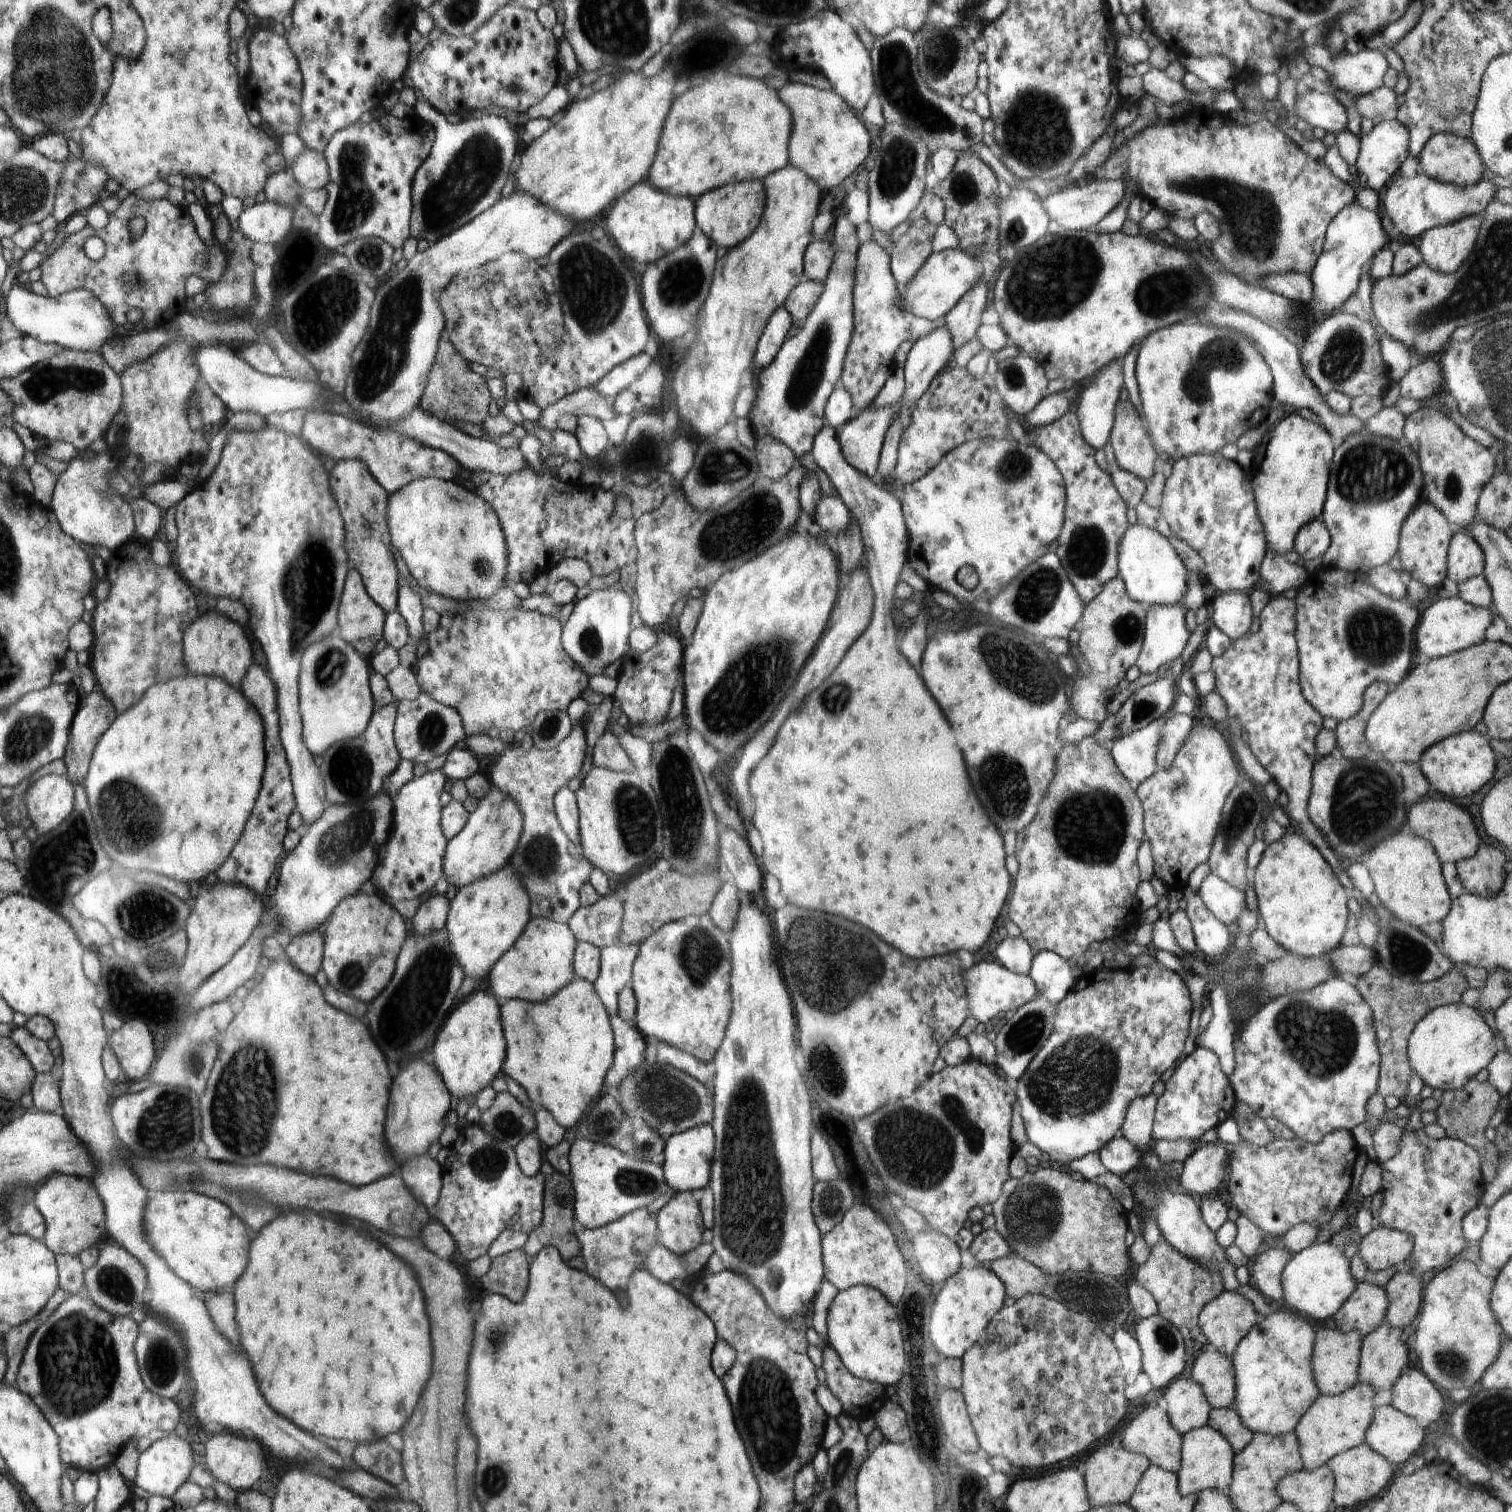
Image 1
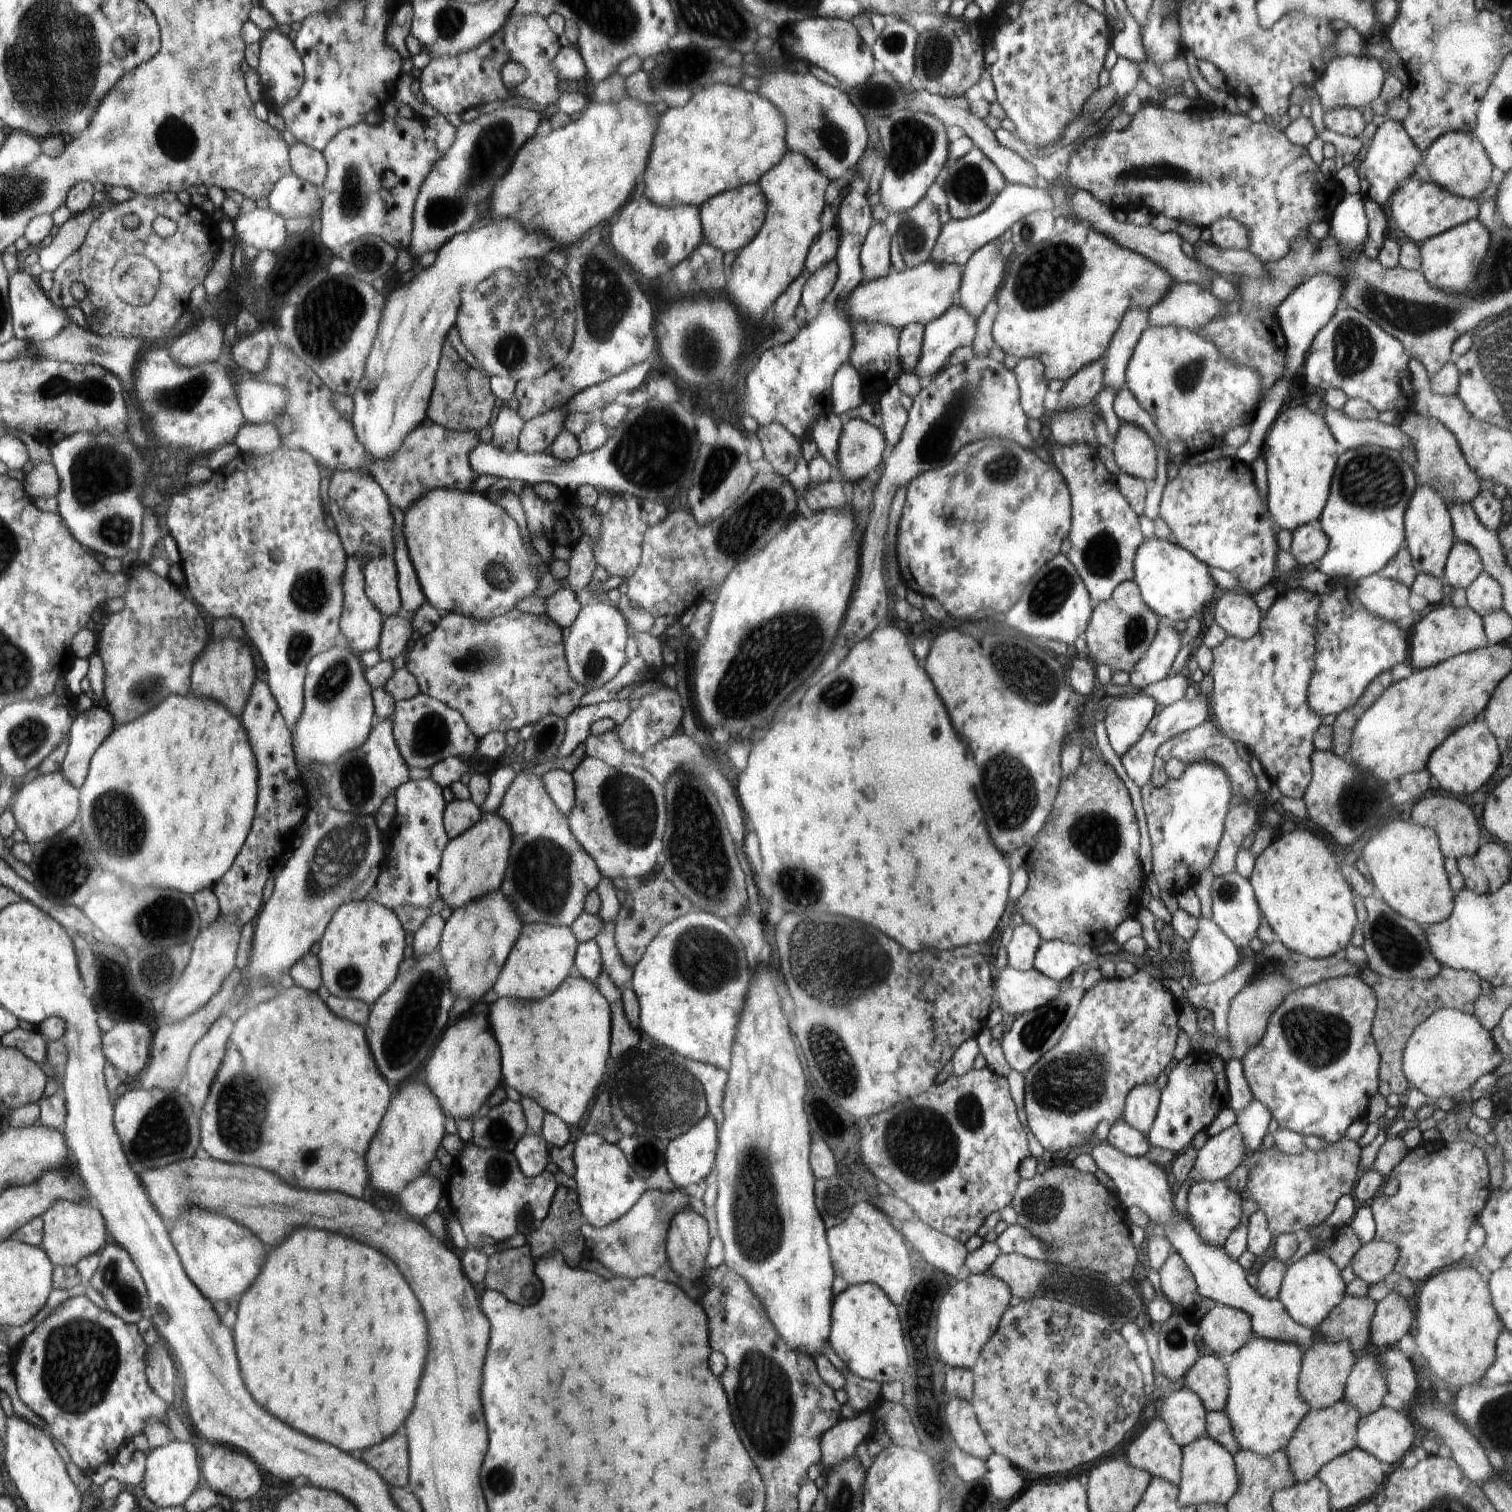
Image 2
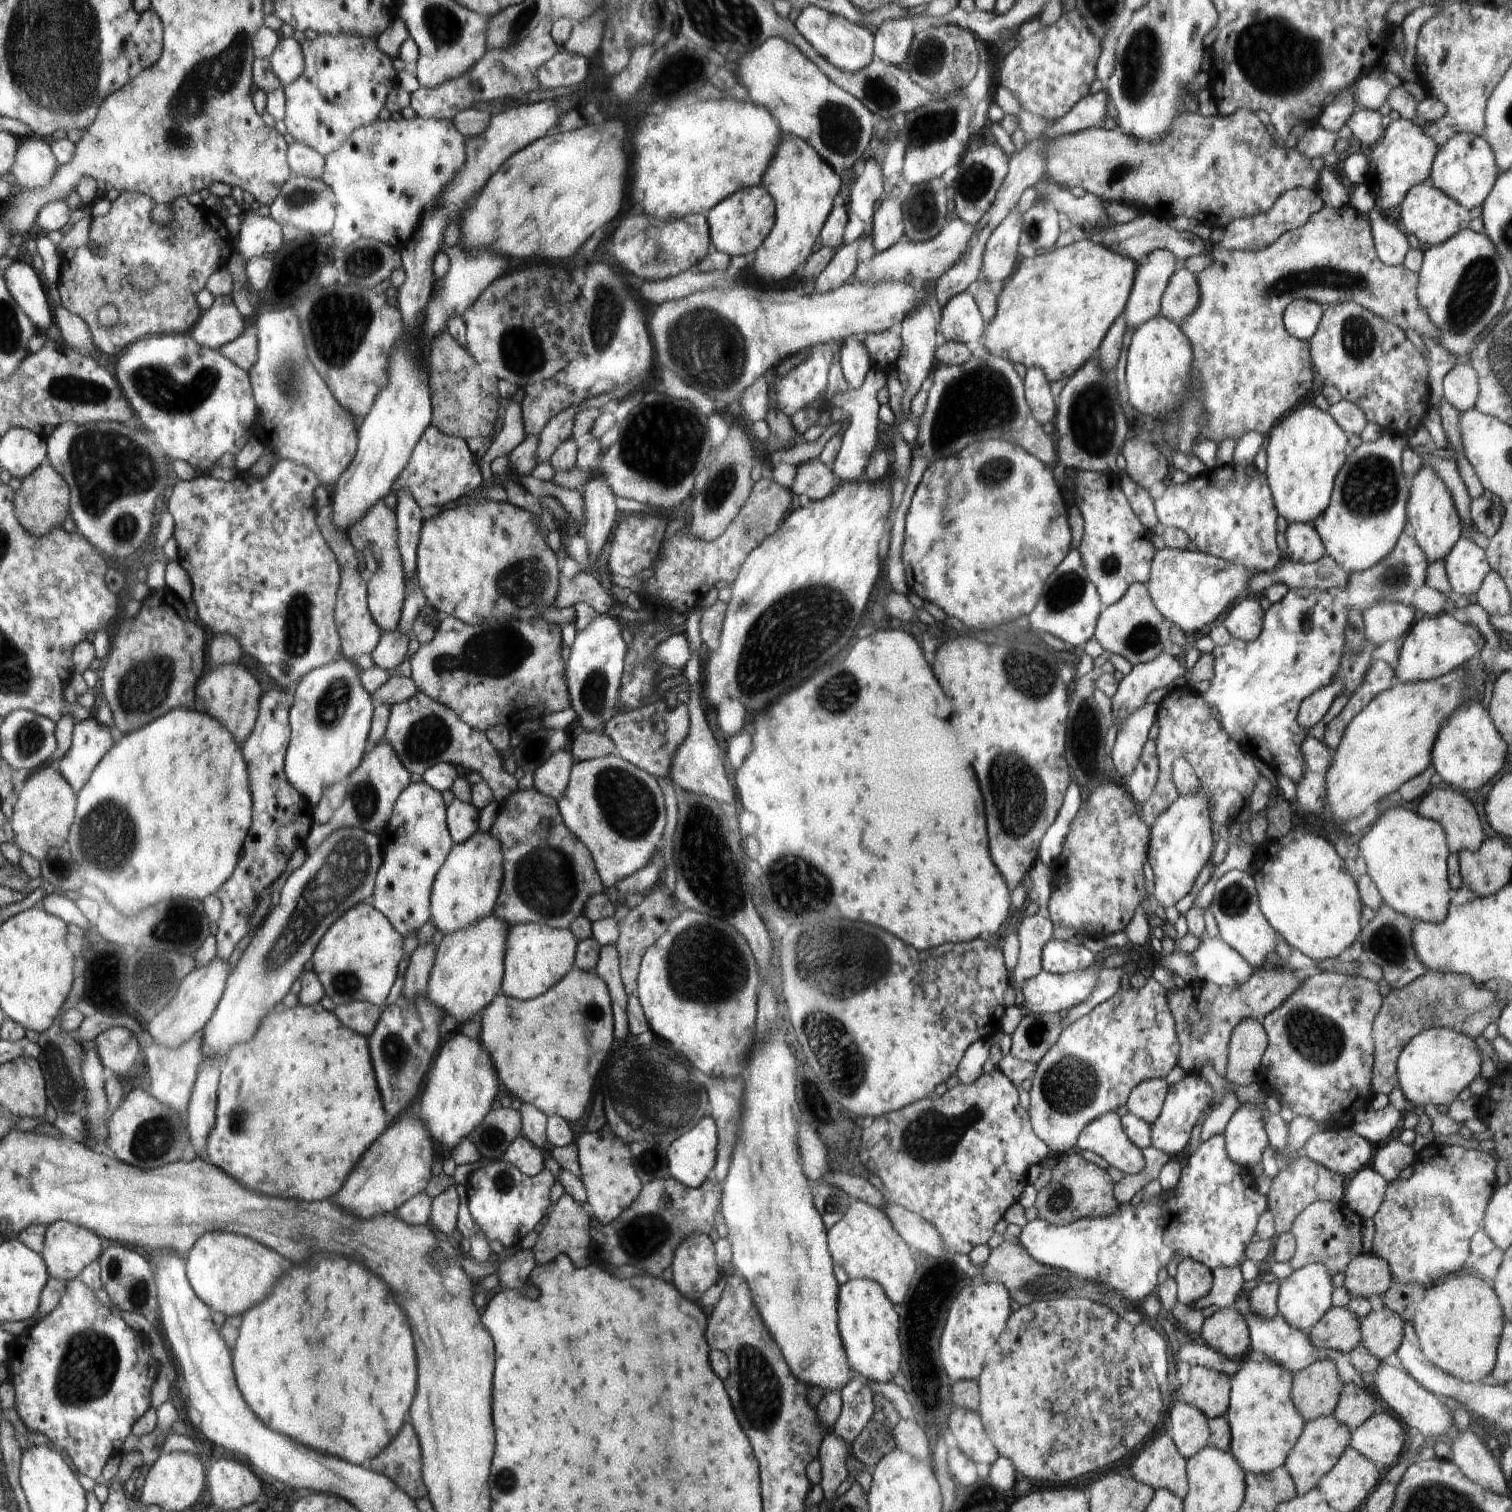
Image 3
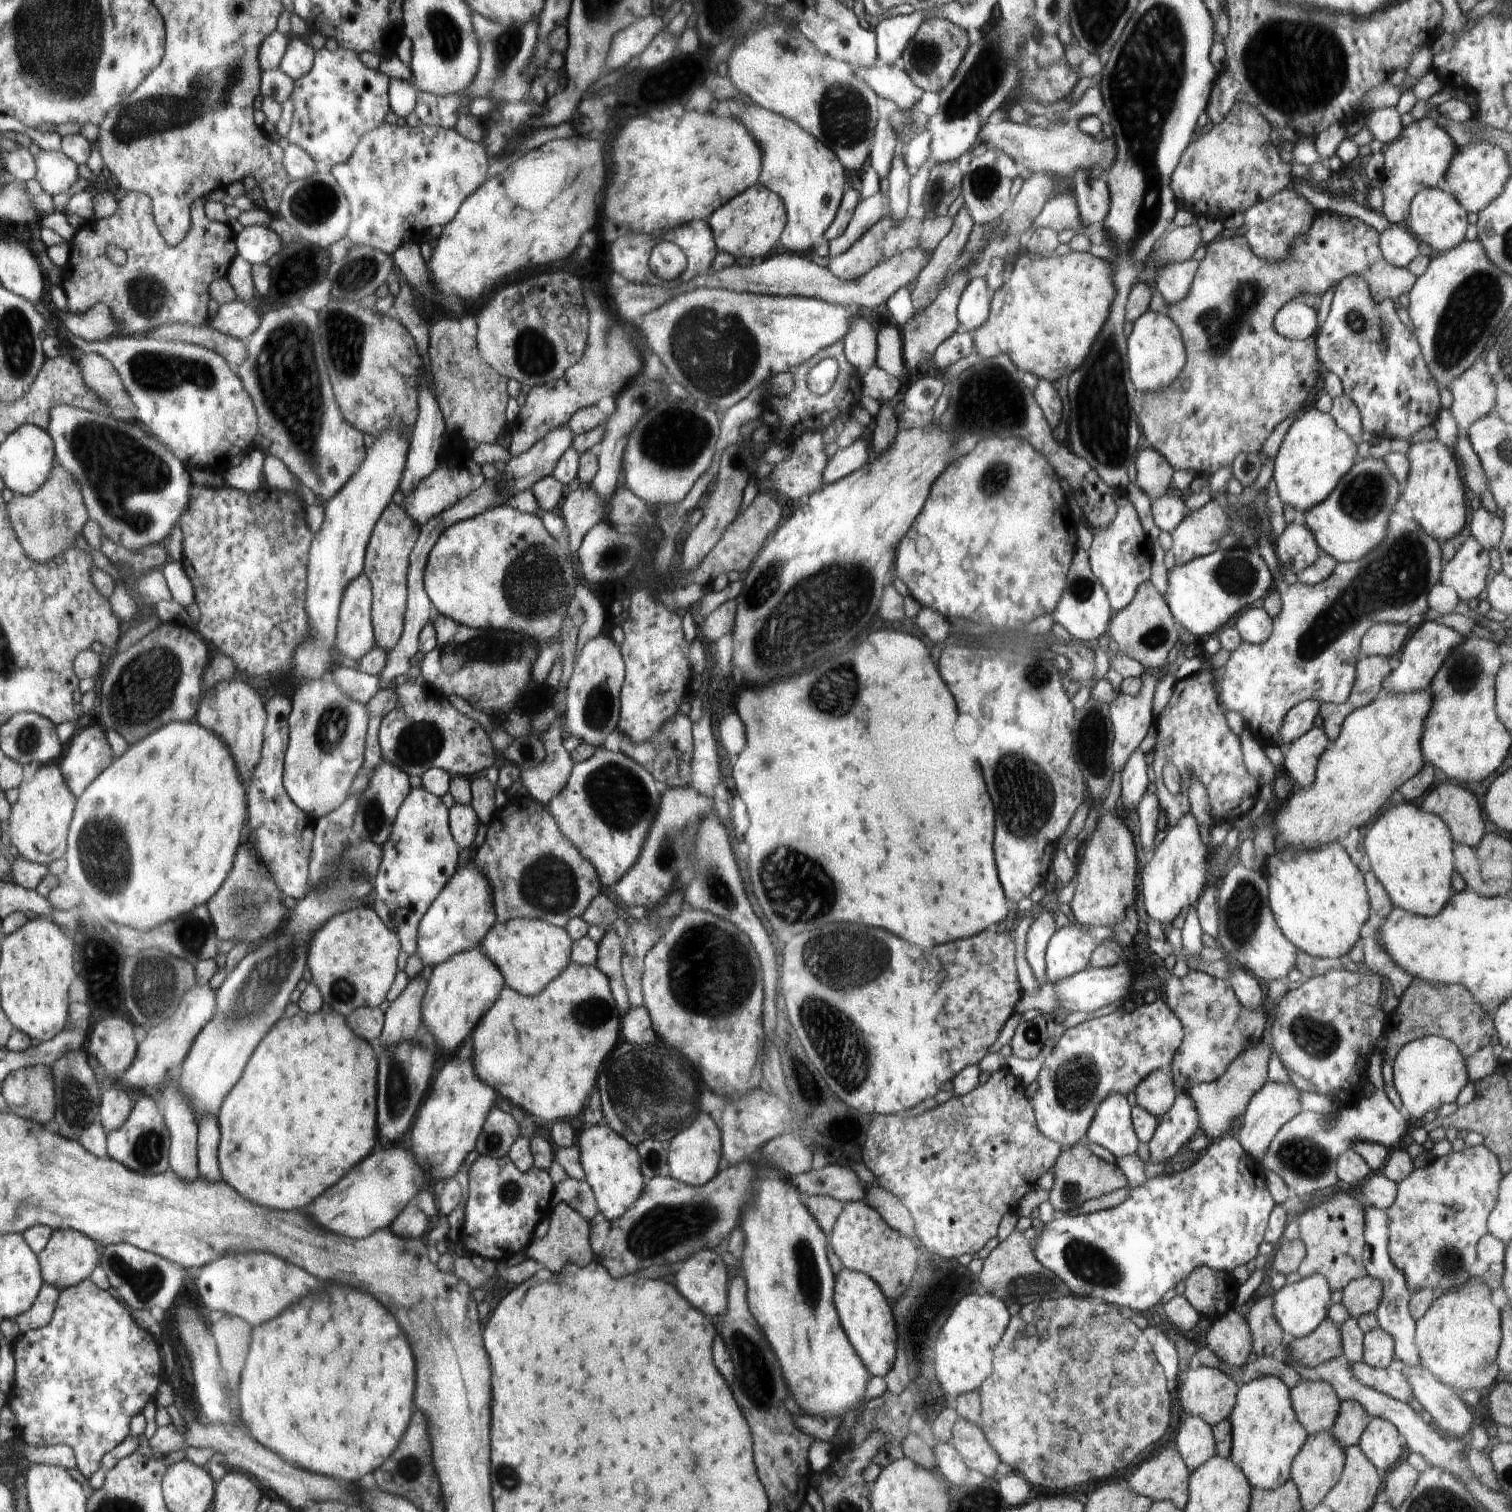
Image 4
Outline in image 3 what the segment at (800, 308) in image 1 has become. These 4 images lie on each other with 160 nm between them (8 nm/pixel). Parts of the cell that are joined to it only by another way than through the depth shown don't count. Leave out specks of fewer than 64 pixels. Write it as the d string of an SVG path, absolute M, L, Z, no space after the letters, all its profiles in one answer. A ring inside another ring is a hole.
M861 235L857 238L855 244L849 243L844 247L838 248L828 266L818 275L815 285L816 293L834 290L852 278L858 265L857 249L864 241L865 238Z

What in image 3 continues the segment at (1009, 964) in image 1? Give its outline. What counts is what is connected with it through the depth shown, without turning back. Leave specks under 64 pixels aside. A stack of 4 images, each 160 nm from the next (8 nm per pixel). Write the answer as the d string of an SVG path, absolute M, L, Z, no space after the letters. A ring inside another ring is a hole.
M1040 906L1039 911L1032 916L1024 916L1019 925L1020 953L1018 964L1012 973L1012 982L1019 997L1023 992L1024 983L1043 970L1043 948L1045 942L1053 938L1053 927L1046 906Z

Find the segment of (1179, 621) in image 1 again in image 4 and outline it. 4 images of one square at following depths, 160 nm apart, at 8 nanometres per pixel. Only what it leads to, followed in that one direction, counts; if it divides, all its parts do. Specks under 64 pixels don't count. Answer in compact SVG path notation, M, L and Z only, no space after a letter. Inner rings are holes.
M1144 673L1142 678L1143 689L1136 697L1127 695L1126 693L1120 693L1120 695L1109 705L1113 735L1115 738L1111 748L1111 761L1114 772L1123 771L1130 755L1139 748L1140 742L1146 738L1146 734L1148 734L1148 730L1150 730L1150 725L1154 724L1154 719L1152 717L1152 699L1156 684L1161 678L1147 673Z

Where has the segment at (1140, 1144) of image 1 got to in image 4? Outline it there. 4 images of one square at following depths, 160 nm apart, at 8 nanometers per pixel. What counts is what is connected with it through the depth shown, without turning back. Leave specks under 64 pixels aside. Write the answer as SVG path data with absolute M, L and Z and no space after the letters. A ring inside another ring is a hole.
M1157 1070L1146 1077L1134 1092L1137 1104L1161 1118L1176 1100L1176 1084L1168 1070Z

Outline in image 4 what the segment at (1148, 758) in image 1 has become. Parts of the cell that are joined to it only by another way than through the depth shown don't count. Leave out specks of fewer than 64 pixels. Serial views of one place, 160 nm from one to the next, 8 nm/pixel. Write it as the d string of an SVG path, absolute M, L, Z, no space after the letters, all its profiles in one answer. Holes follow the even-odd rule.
M1251 508L1251 511L1246 512L1246 514L1238 514L1235 512L1232 516L1234 521L1238 521L1243 524L1249 530L1252 530L1258 539L1258 551L1262 556L1262 559L1268 565L1270 573L1272 573L1273 582L1278 586L1278 592L1280 593L1280 598L1282 600L1282 610L1278 616L1272 618L1273 620L1273 631L1272 634L1260 644L1252 644L1242 642L1240 646L1231 652L1228 662L1225 664L1226 671L1224 676L1222 676L1222 684L1218 686L1219 702L1222 704L1224 711L1236 710L1242 714L1245 719L1245 728L1248 727L1251 733L1255 734L1258 742L1261 744L1262 748L1268 745L1281 746L1281 741L1279 740L1279 728L1283 724L1284 717L1286 713L1299 702L1302 701L1318 701L1321 703L1334 703L1334 704L1344 704L1348 697L1350 696L1352 687L1355 683L1355 666L1357 665L1358 659L1362 655L1361 650L1361 640L1364 633L1373 625L1378 623L1406 623L1410 620L1412 612L1414 612L1414 585L1416 585L1416 614L1423 614L1425 617L1429 616L1429 604L1427 603L1427 598L1430 589L1441 580L1441 570L1443 569L1443 554L1441 551L1441 542L1437 541L1435 538L1429 537L1425 533L1425 530L1411 518L1406 517L1402 513L1395 511L1391 512L1391 516L1388 519L1387 524L1387 534L1384 535L1382 541L1378 546L1375 546L1370 553L1366 554L1362 558L1355 561L1338 563L1332 574L1326 580L1315 584L1314 586L1305 585L1300 582L1295 584L1288 584L1284 581L1283 571L1278 566L1278 559L1275 554L1275 547L1272 543L1272 538L1267 537L1262 528L1260 528L1260 514ZM1149 790L1145 792L1136 812L1138 813L1138 822L1140 822L1140 836L1143 850L1152 856L1155 851L1154 837L1156 836L1158 824L1158 814L1160 814L1160 803L1157 794Z

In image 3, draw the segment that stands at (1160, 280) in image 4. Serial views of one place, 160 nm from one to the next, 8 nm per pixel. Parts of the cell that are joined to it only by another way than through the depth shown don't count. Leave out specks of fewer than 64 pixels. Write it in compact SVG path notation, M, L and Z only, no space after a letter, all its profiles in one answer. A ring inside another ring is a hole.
M1180 265L1170 277L1161 298L1161 314L1180 324L1198 304L1197 275Z

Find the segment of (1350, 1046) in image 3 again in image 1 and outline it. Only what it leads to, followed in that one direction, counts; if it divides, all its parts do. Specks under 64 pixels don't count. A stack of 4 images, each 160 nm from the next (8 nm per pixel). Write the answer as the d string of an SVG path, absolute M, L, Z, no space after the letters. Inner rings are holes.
M1335 975L1312 987L1309 991L1294 991L1269 1000L1253 1017L1244 1023L1244 1026L1237 1026L1234 1034L1234 1052L1236 1066L1228 1078L1237 1100L1250 1106L1256 1111L1257 1116L1264 1120L1268 1117L1277 1118L1284 1126L1292 1129L1296 1138L1309 1143L1319 1143L1332 1131L1340 1129L1351 1131L1355 1126L1365 1122L1368 1099L1377 1092L1381 1056L1376 1042L1373 1012L1370 1005L1364 1000L1364 997L1361 997L1360 991L1354 985L1344 981L1341 977Z

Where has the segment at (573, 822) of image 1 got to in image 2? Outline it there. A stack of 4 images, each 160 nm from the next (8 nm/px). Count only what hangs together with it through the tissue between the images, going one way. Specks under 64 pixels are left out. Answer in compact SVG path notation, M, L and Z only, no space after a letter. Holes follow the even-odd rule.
M557 768L544 773L541 778L550 798L566 816L573 808L575 801L575 784L573 776L565 769Z

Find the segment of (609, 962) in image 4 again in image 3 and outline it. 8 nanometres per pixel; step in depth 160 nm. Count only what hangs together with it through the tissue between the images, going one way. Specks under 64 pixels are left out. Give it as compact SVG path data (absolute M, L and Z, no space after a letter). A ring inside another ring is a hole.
M616 945L602 947L599 954L599 964L594 972L603 978L612 996L612 1010L614 1010L614 1036L618 1040L626 1040L629 1036L627 1004L628 996L619 971L619 956Z

